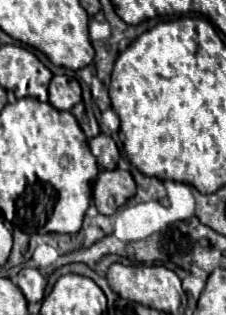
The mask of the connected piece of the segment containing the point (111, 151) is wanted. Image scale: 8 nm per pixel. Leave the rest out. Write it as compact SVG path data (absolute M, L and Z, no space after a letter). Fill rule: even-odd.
M100 133L98 137L90 139L90 151L92 151L92 155L96 157L96 161L102 169L108 169L108 171L116 169L120 153L118 153L118 147L116 147L112 137Z

